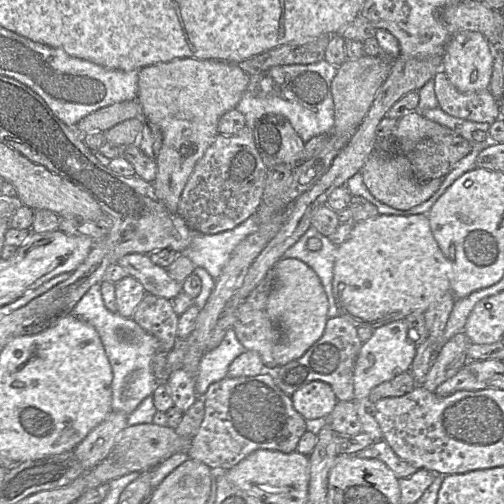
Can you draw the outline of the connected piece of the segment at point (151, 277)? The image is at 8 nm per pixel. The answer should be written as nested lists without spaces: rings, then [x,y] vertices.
[[[130,253],[117,264],[137,279],[148,294],[173,300],[182,292],[182,284],[173,280],[167,269],[153,264],[148,254]]]

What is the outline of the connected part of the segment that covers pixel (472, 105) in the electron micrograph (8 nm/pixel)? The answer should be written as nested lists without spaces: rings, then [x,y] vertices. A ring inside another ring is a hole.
[[[443,70],[438,71],[433,80],[438,107],[447,114],[473,122],[486,122],[490,125],[500,117],[500,103],[495,100],[490,89],[460,92],[449,81]]]

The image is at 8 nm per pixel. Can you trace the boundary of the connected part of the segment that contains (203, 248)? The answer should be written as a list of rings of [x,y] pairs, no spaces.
[[[252,215],[231,230],[213,235],[195,233],[190,245],[180,254],[189,258],[195,267],[204,268],[216,280],[236,246],[257,229]]]

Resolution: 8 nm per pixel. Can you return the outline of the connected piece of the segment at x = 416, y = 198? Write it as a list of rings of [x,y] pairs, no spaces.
[[[373,152],[365,161],[361,174],[369,192],[380,202],[398,210],[409,210],[429,199],[440,187],[443,178],[418,182],[411,164],[403,153]]]

